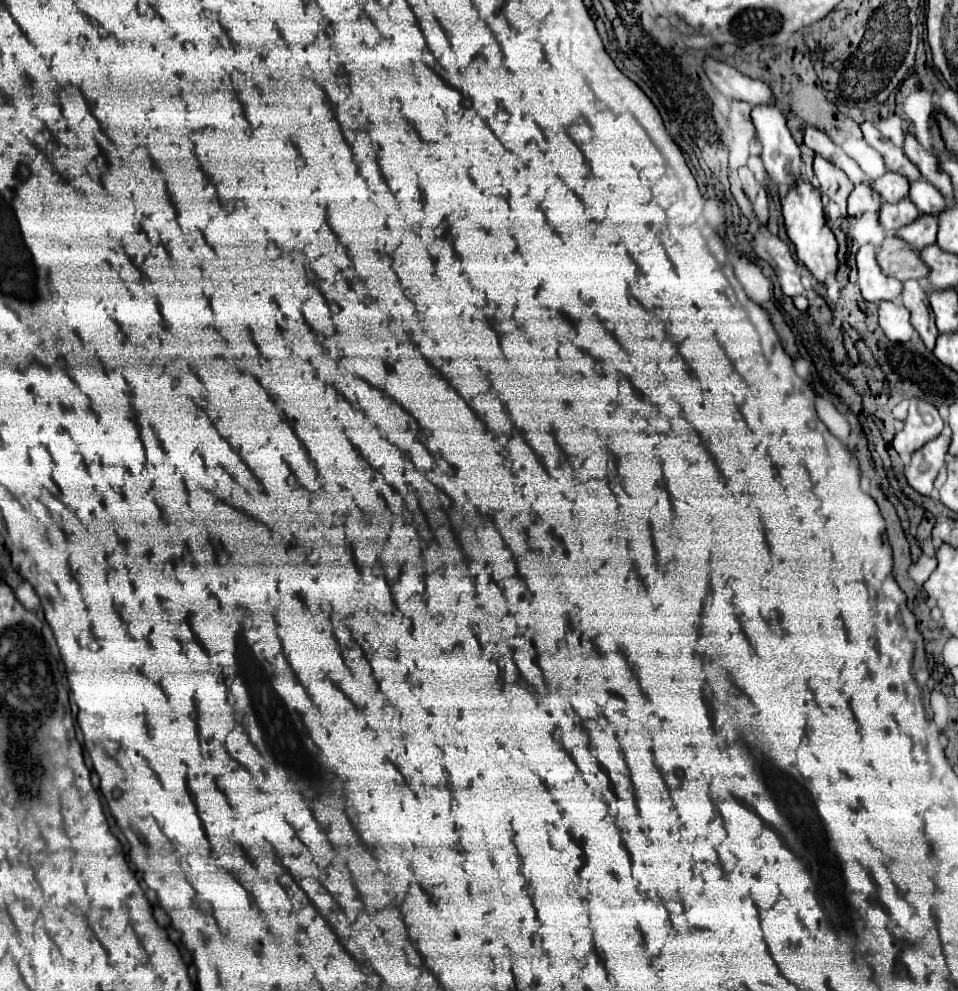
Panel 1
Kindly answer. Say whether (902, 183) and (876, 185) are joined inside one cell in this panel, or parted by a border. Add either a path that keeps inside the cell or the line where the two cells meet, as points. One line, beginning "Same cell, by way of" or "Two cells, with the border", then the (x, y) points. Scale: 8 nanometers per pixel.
Same cell, by way of (889, 185)

